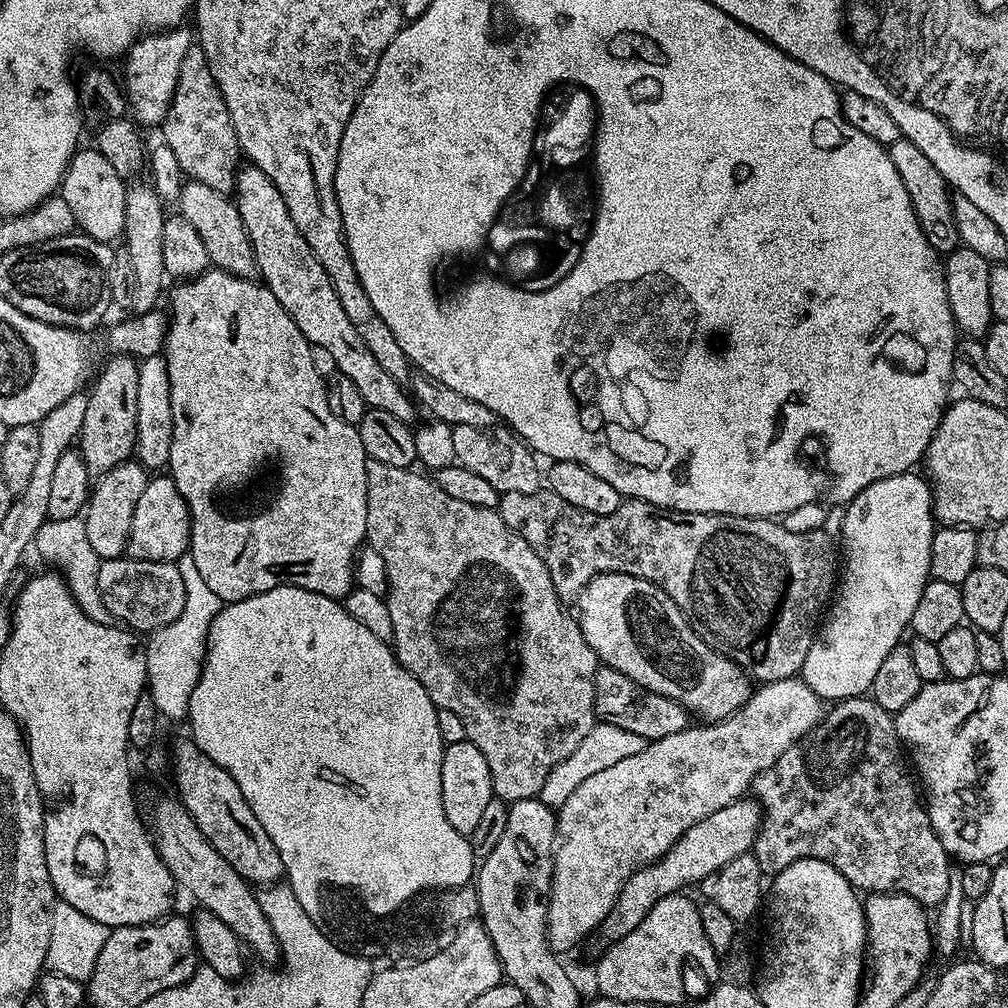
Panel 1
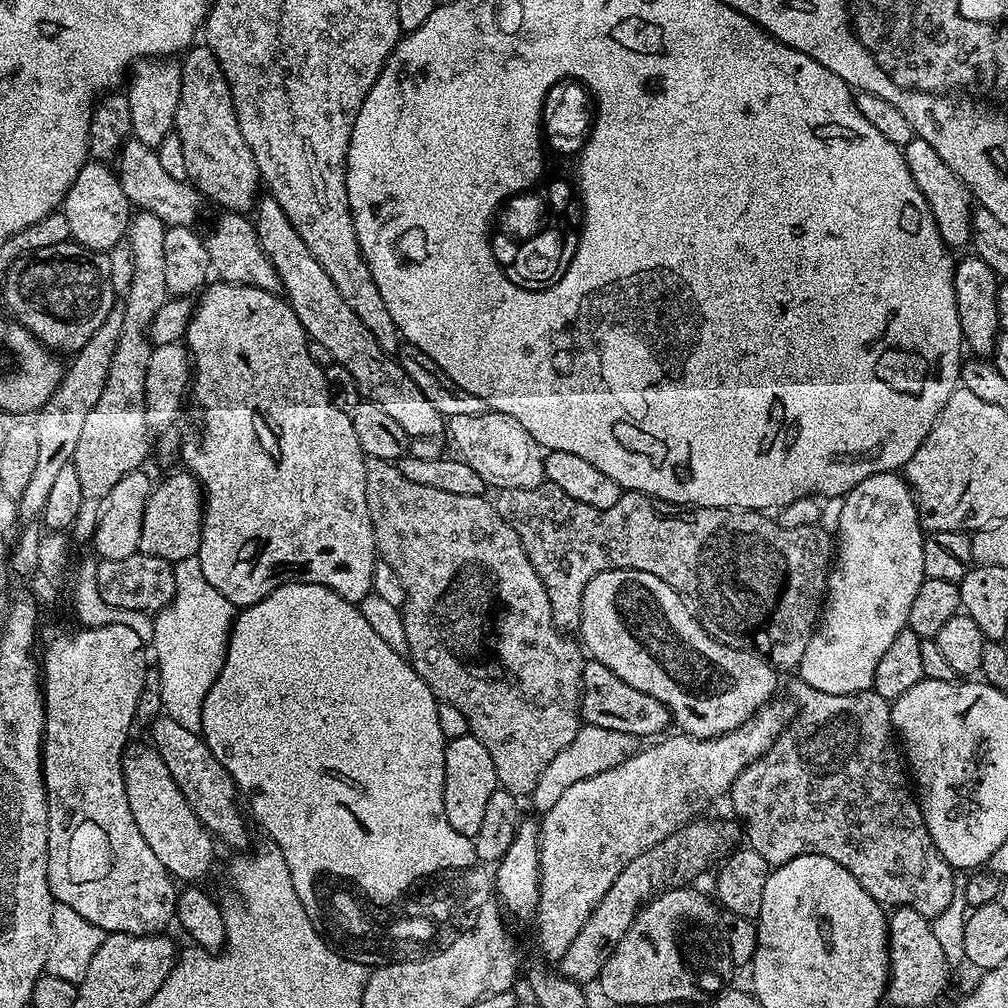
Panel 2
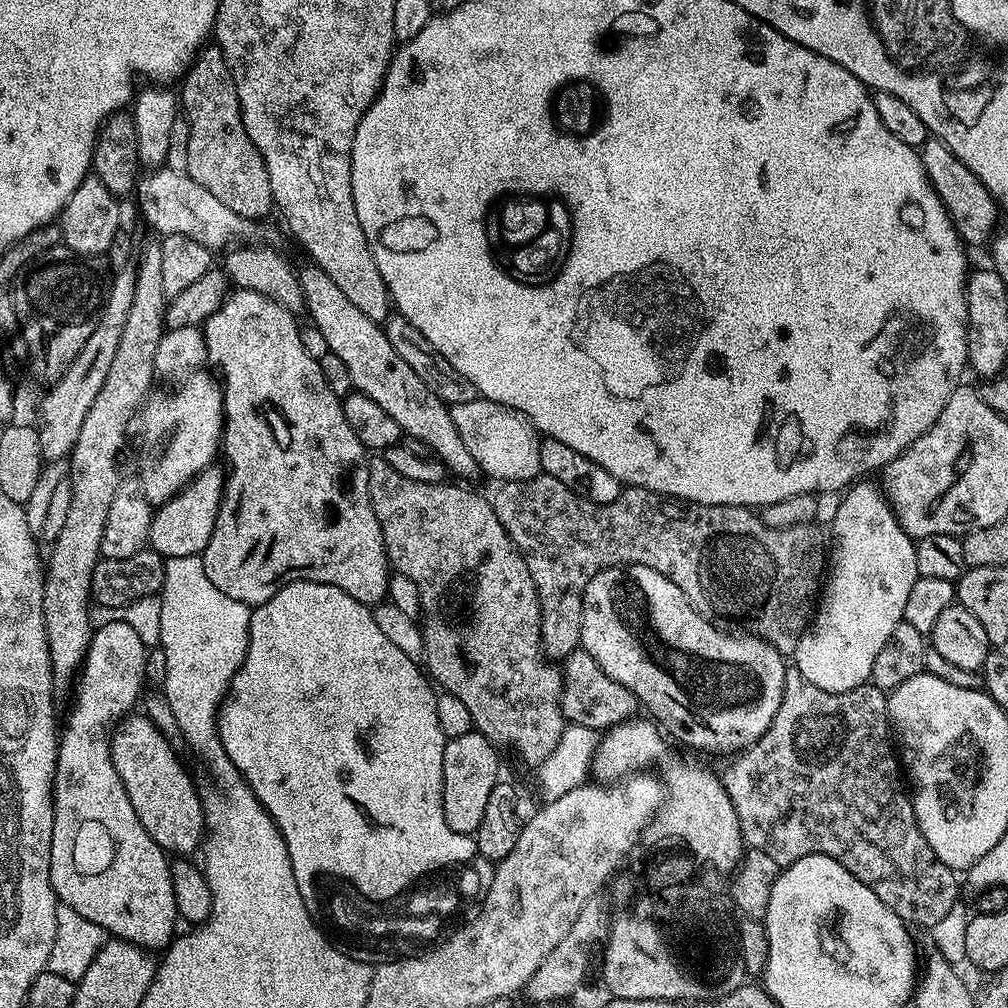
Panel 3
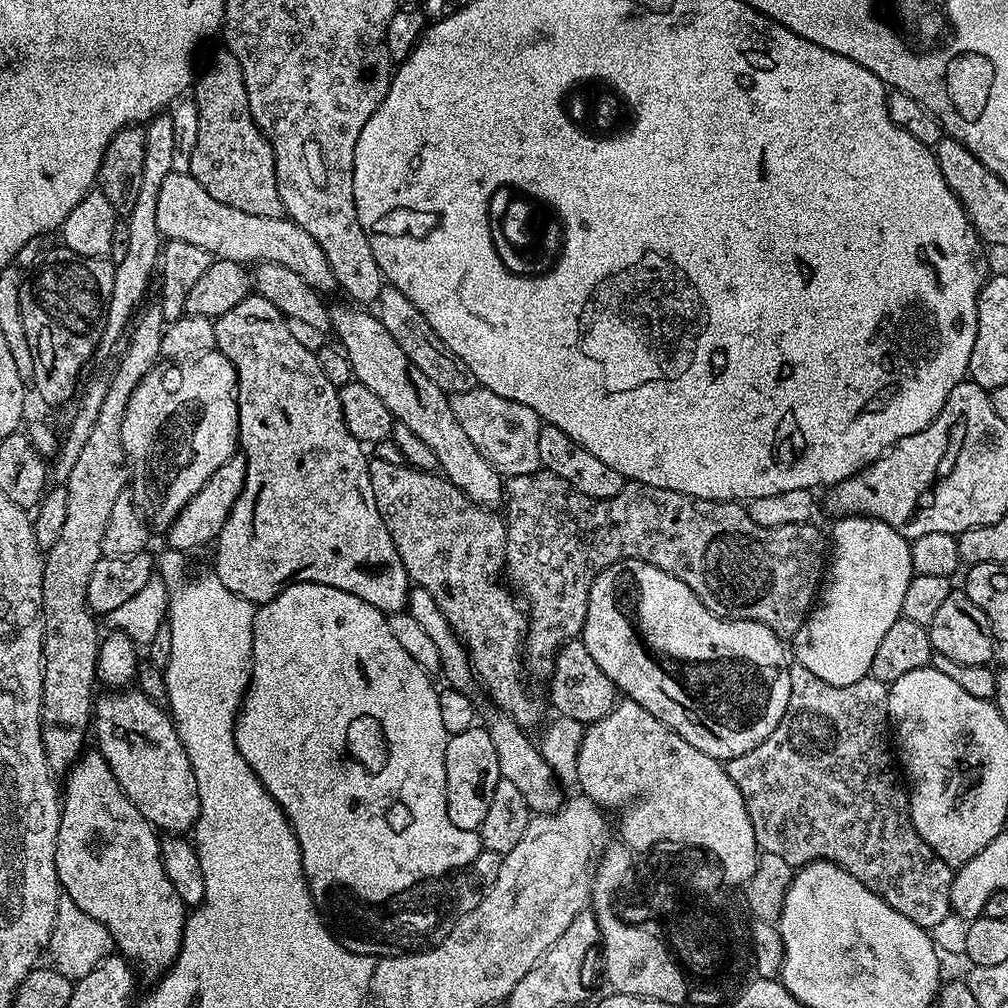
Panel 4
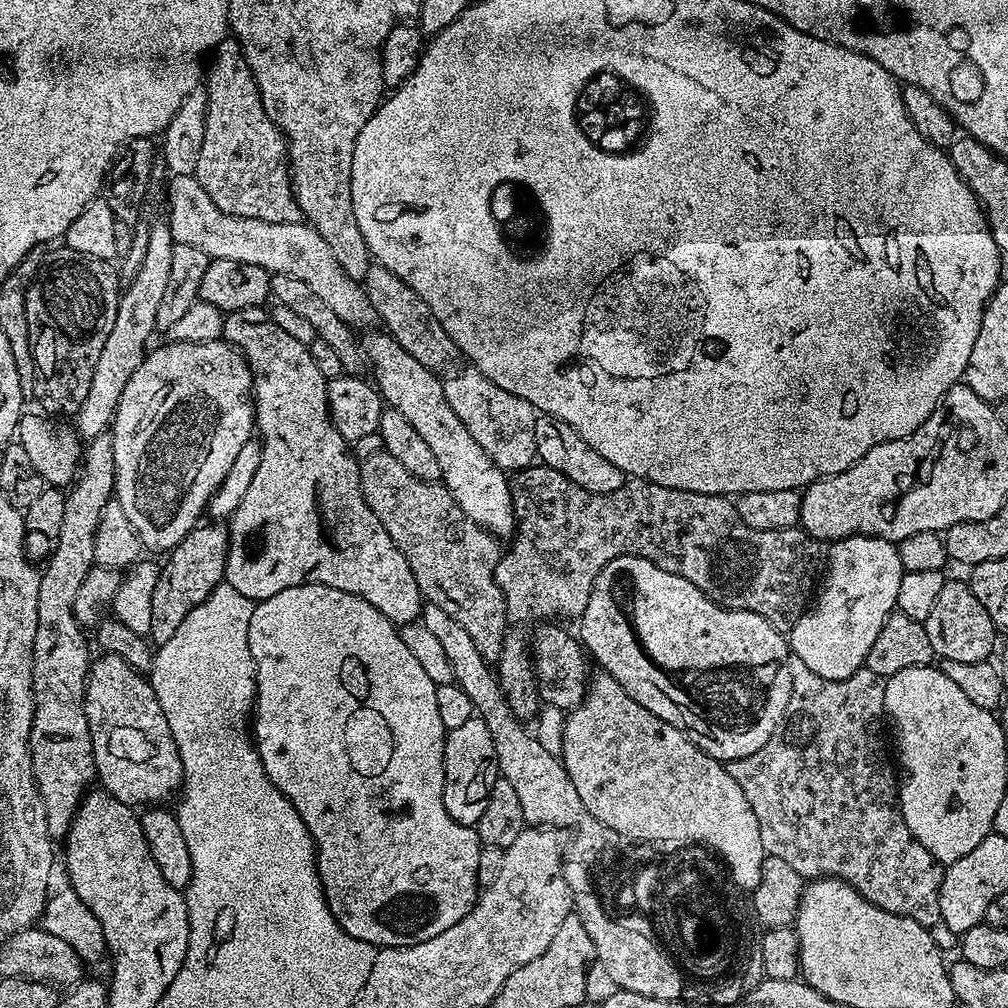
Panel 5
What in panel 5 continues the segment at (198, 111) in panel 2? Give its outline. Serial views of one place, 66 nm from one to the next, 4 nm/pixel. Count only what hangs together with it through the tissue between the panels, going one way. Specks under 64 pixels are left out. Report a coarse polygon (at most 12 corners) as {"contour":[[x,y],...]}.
{"contour":[[240,43],[211,53],[196,181],[231,216],[299,224],[288,142]]}

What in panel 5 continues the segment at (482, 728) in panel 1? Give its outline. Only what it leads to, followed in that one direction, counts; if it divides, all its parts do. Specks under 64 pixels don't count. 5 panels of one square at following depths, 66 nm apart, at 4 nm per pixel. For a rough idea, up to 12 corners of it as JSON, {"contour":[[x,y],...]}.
{"contour":[[385,450],[366,502],[421,593],[498,661],[510,617],[497,537]]}

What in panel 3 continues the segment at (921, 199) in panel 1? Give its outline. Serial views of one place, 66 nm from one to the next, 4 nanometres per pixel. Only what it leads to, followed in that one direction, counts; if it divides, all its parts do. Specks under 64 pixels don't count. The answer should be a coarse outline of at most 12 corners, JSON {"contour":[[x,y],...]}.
{"contour":[[941,140],[920,161],[965,245],[997,231],[996,199]]}

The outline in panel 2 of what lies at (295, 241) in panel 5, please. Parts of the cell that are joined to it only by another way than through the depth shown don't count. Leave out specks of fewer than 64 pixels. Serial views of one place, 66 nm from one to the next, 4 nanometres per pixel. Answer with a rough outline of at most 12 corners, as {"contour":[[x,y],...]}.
{"contour":[[134,138],[118,153],[129,205],[191,227],[200,189]]}

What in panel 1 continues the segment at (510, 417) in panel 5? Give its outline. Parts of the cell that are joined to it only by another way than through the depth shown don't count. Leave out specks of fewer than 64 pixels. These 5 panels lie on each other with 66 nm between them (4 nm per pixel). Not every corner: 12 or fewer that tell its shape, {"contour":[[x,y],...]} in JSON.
{"contour":[[454,425],[457,465],[501,494],[541,491],[542,468],[519,438]]}

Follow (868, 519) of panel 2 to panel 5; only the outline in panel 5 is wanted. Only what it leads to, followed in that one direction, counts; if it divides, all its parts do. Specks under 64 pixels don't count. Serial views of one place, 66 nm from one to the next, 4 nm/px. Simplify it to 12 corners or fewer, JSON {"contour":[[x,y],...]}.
{"contour":[[847,536],[828,552],[790,652],[845,680],[896,611],[899,547]]}

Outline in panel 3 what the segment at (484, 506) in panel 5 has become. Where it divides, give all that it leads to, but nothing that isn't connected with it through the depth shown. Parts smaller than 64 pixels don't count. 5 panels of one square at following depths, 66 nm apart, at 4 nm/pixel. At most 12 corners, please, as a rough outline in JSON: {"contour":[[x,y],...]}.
{"contour":[[323,270],[304,312],[353,389],[458,478],[478,469],[449,405]]}

